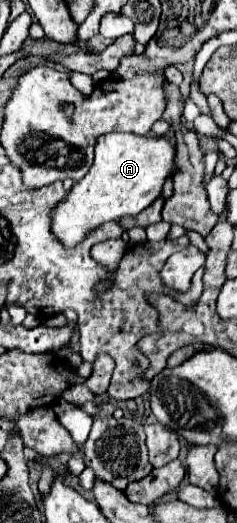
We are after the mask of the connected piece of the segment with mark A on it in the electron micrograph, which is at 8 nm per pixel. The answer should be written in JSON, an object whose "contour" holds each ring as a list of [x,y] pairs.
{"contour":[[[113,132],[113,134],[103,134],[97,138],[95,144],[95,162],[91,170],[85,174],[83,180],[79,180],[71,192],[65,196],[61,204],[53,210],[53,234],[65,244],[65,246],[75,246],[79,244],[89,230],[111,222],[111,220],[121,220],[125,216],[137,216],[149,204],[153,204],[155,198],[161,196],[163,184],[167,178],[171,178],[177,172],[175,164],[175,144],[169,142],[165,136],[135,136],[135,134],[123,134],[123,132]]]}

